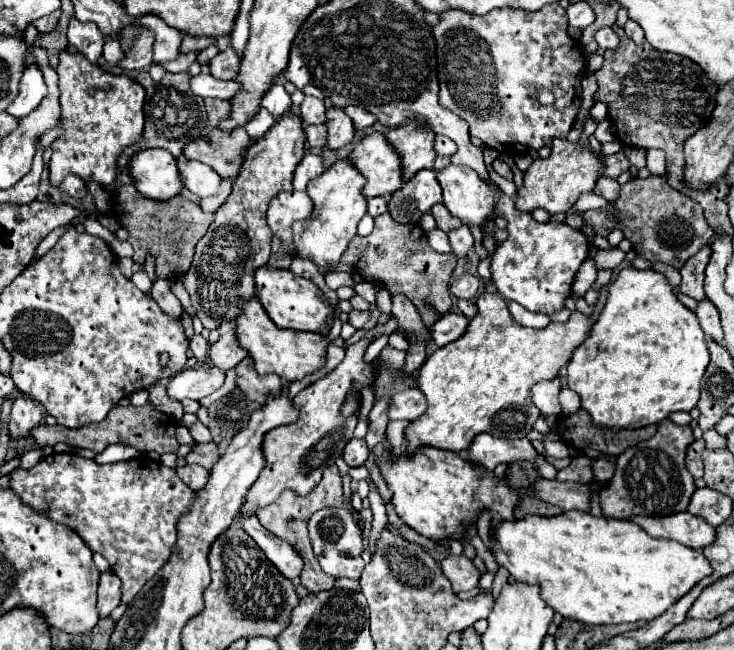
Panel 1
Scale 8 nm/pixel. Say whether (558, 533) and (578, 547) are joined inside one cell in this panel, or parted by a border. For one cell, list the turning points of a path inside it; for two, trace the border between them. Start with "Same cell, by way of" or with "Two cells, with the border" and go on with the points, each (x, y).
Same cell, by way of (566, 543)

